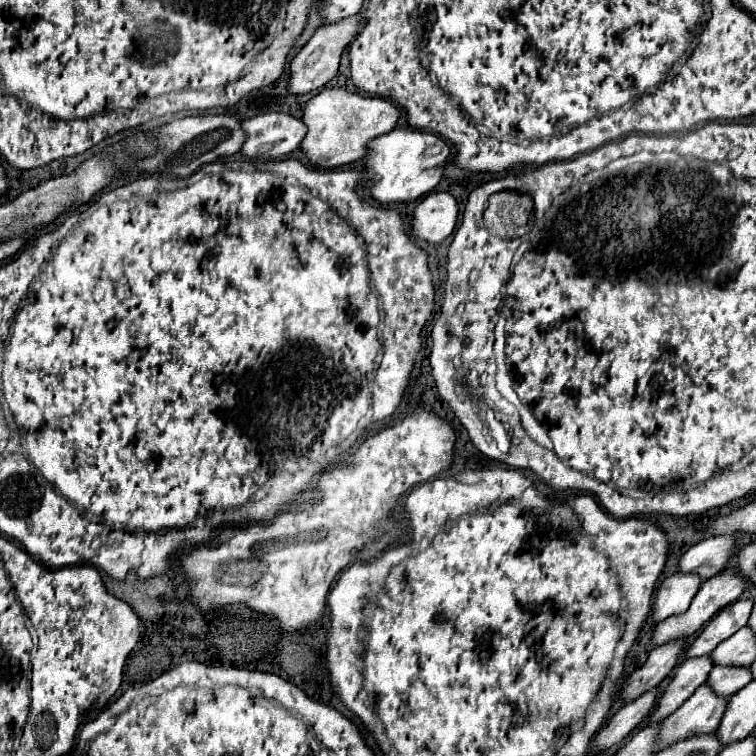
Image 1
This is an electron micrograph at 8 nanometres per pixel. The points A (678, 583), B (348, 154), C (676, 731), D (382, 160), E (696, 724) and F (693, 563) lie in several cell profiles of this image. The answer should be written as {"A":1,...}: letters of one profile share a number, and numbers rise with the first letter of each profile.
{"A":1,"B":2,"C":3,"D":4,"E":3,"F":5}

